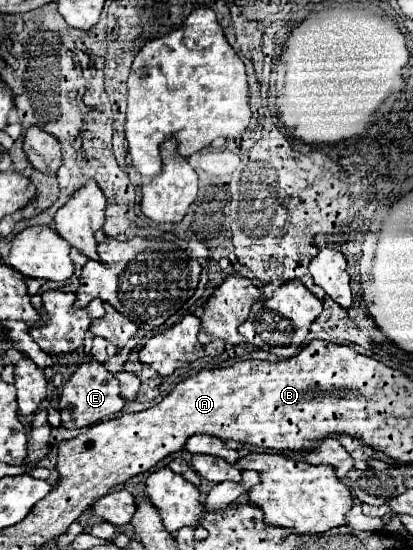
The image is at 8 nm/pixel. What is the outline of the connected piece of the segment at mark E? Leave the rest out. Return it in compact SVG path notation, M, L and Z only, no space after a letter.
M87 362L77 366L71 380L63 386L63 396L59 400L59 412L61 412L61 426L63 428L87 428L97 422L107 420L109 416L121 412L125 400L119 394L119 382L117 378L105 370L99 362Z

